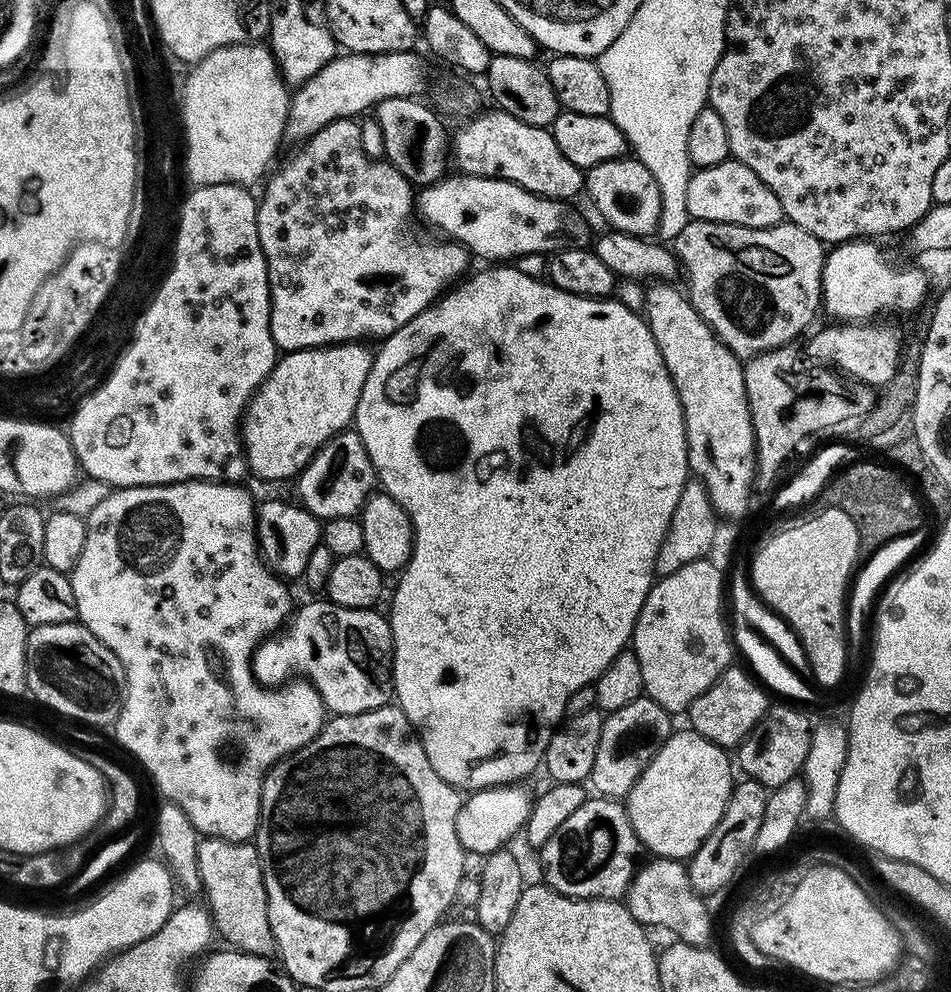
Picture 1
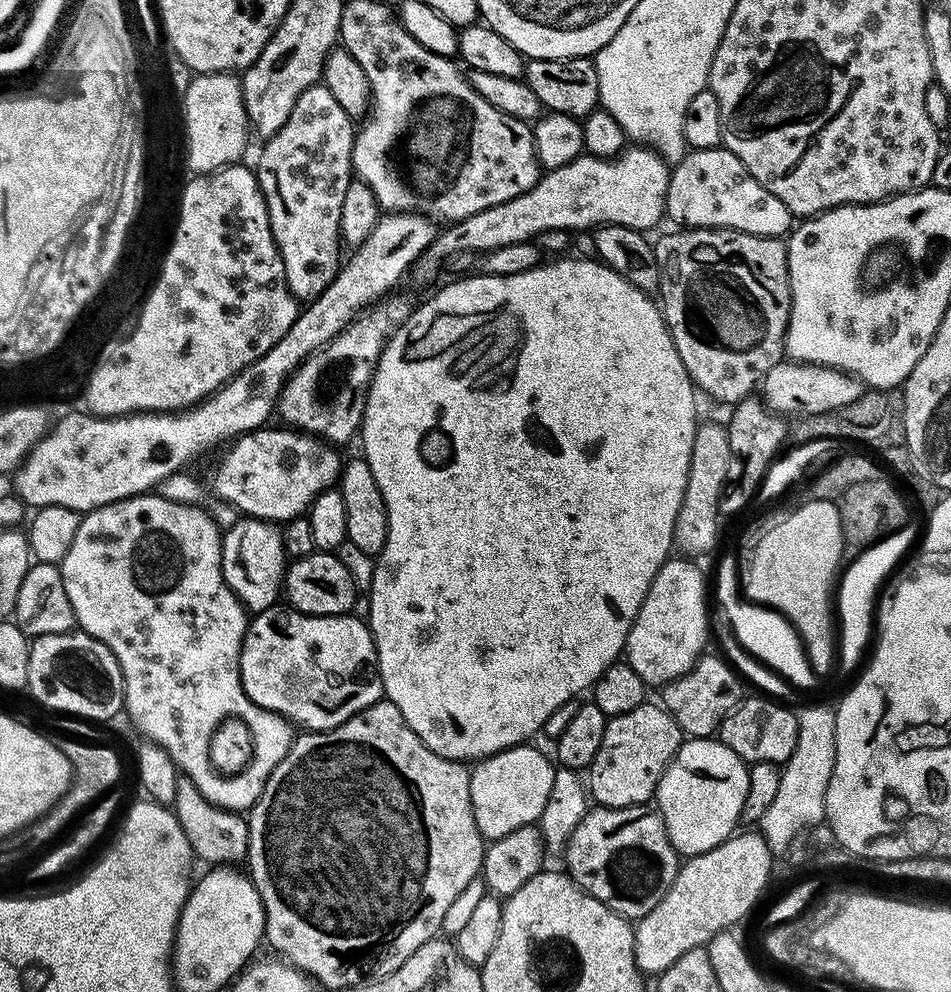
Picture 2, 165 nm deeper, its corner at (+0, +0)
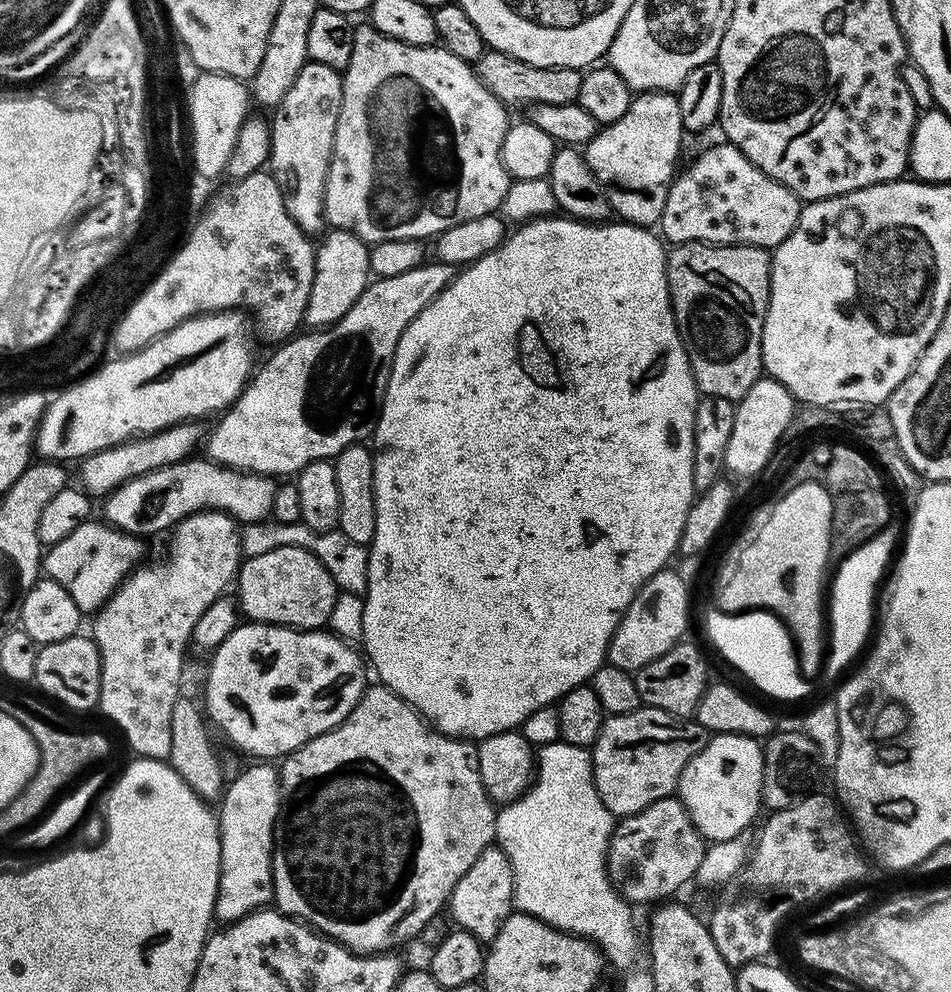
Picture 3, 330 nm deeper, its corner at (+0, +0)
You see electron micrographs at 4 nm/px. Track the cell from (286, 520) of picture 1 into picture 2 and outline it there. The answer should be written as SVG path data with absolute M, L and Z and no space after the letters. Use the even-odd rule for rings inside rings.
M241 515L223 533L220 545L220 574L228 589L249 613L265 612L281 599L286 571L286 540L275 523Z

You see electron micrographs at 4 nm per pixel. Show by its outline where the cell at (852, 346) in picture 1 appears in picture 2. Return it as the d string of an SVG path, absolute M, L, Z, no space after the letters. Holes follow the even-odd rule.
M787 358L765 374L763 388L762 399L765 406L785 418L813 416L826 410L838 410L838 406L854 402L866 391L865 385L847 372L840 372L837 368L827 368L821 364L797 364L795 360Z

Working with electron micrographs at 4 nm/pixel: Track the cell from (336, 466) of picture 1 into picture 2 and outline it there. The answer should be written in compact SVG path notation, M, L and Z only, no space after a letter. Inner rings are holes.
M284 426L272 427L243 433L217 466L210 489L240 514L269 522L289 522L303 517L323 492L337 487L342 459L333 445L315 436Z

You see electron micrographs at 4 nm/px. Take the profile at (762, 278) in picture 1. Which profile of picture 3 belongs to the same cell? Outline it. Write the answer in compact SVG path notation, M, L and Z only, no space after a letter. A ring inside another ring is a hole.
M678 244L667 253L668 289L672 313L680 331L697 389L704 396L739 402L762 379L762 330L770 302L772 258L767 248L749 244Z

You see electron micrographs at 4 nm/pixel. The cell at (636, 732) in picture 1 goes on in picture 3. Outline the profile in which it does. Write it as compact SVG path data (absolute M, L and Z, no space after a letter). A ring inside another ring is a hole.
M641 706L621 716L609 715L605 719L604 725L600 727L595 744L590 748L592 781L606 810L610 810L613 817L623 818L641 812L643 808L654 802L669 799L677 791L684 767L702 751L705 743L706 733L699 724L685 722L683 719L666 714L657 708Z

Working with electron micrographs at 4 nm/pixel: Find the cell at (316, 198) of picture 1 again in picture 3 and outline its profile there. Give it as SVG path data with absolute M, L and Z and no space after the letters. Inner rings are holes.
M307 63L302 66L302 70L298 74L298 78L294 78L294 86L290 86L290 90L286 90L286 98L282 98L282 102L271 113L270 127L272 129L272 152L268 155L267 167L272 173L274 182L278 182L278 190L282 190L282 202L286 206L286 210L290 214L290 218L294 218L296 225L309 234L315 234L320 227L325 227L324 219L324 183L328 177L328 167L332 161L332 136L336 133L336 115L340 112L340 99L344 93L344 77L339 67L331 64L314 64Z

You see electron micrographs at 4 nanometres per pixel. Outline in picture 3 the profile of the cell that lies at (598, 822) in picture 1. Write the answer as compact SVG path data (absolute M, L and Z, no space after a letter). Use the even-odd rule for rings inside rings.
M678 798L659 800L646 806L633 816L625 816L612 829L608 843L608 878L613 888L628 901L629 905L652 904L667 901L684 883L691 881L702 862L706 841L693 826L684 804Z

